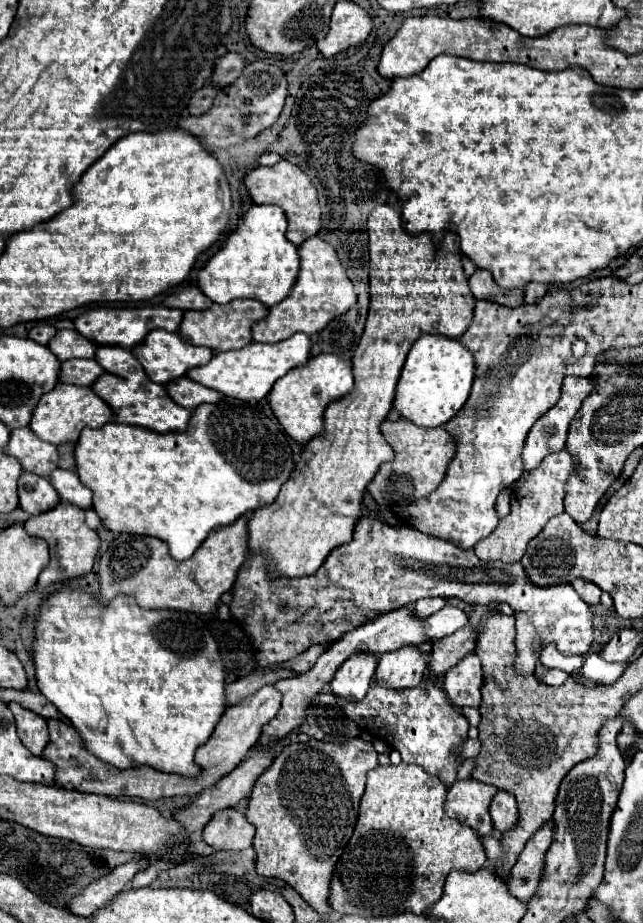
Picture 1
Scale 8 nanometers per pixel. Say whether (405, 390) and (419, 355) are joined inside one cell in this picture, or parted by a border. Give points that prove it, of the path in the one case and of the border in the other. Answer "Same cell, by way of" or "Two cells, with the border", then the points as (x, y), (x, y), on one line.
Same cell, by way of (411, 390), (421, 366)

